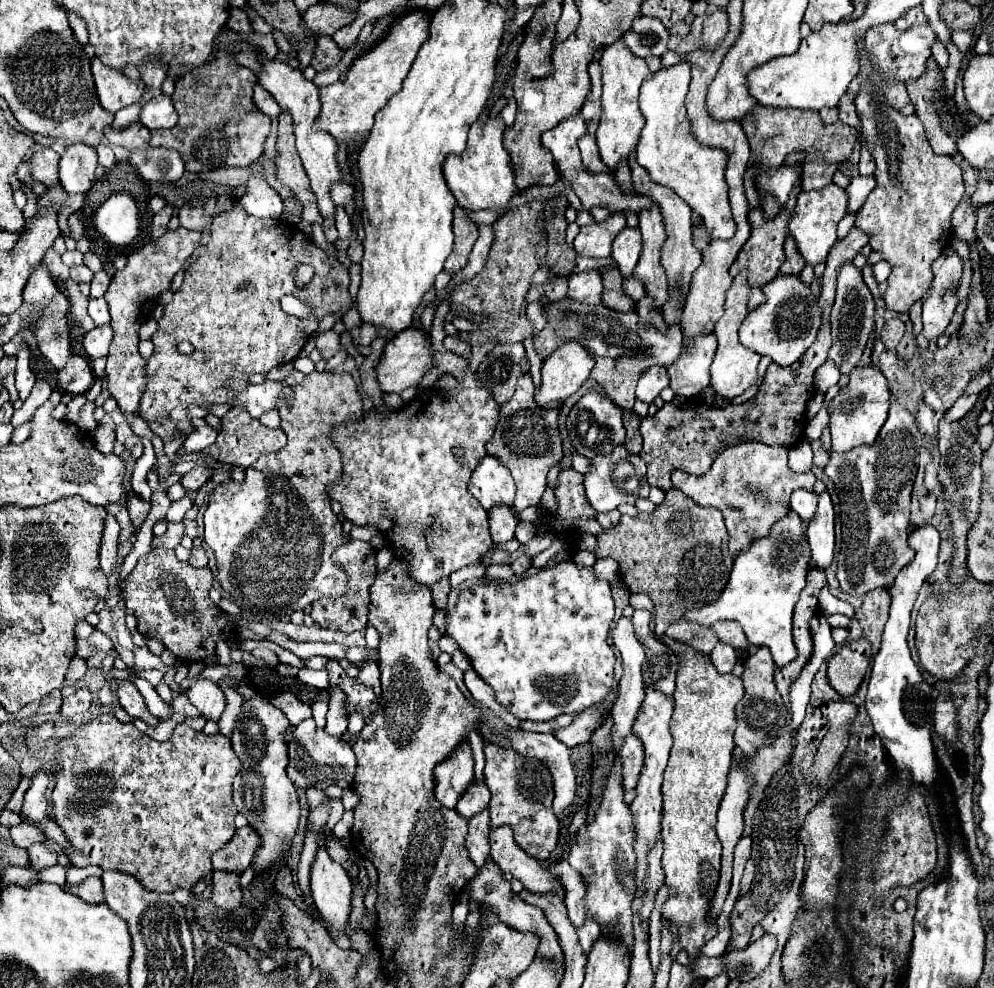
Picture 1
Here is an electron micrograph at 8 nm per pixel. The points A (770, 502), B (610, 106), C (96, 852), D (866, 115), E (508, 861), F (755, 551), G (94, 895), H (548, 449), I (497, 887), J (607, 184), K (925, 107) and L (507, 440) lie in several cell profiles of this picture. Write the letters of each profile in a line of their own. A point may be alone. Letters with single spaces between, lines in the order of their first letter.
A
B
C
D
E
F
G
H L
I
J
K

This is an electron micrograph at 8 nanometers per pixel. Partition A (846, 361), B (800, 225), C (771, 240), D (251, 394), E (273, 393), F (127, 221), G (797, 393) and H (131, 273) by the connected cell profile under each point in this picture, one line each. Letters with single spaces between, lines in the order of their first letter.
A
B
C
D E
F
G
H

